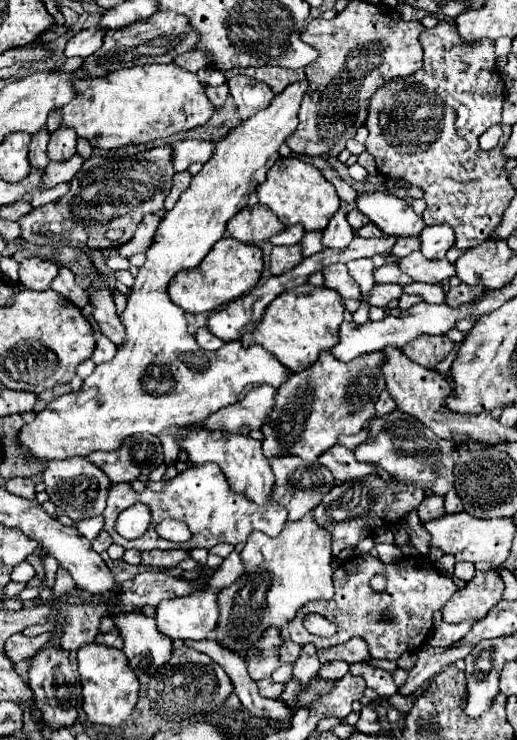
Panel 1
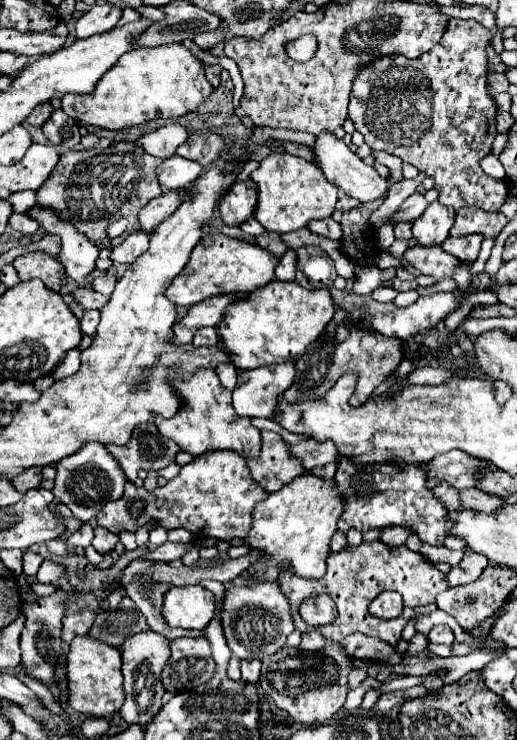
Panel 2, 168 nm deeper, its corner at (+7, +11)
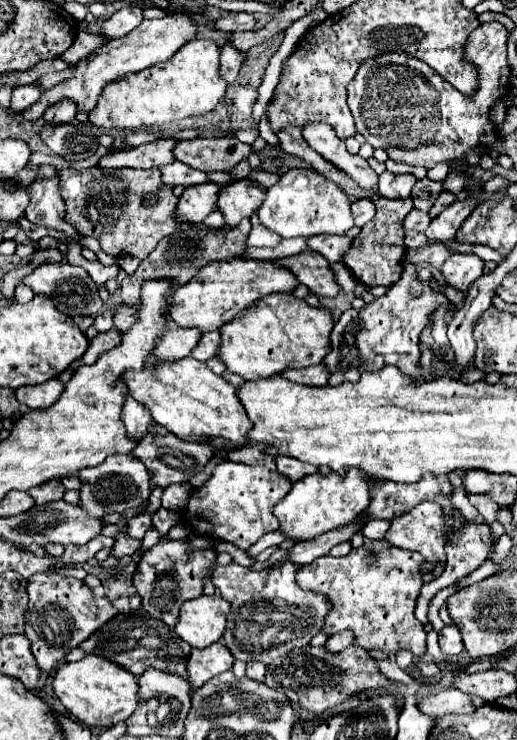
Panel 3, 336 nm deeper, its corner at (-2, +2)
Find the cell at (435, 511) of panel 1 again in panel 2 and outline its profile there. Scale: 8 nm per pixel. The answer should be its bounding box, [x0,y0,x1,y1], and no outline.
[432,482,462,510]

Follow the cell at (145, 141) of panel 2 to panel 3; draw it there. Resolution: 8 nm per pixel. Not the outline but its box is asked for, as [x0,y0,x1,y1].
[97,139,179,169]

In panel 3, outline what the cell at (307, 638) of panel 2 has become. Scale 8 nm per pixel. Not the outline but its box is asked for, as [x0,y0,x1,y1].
[325,631,353,653]

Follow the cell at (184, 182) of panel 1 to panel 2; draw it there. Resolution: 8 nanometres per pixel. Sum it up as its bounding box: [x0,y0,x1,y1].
[156,156,202,190]

